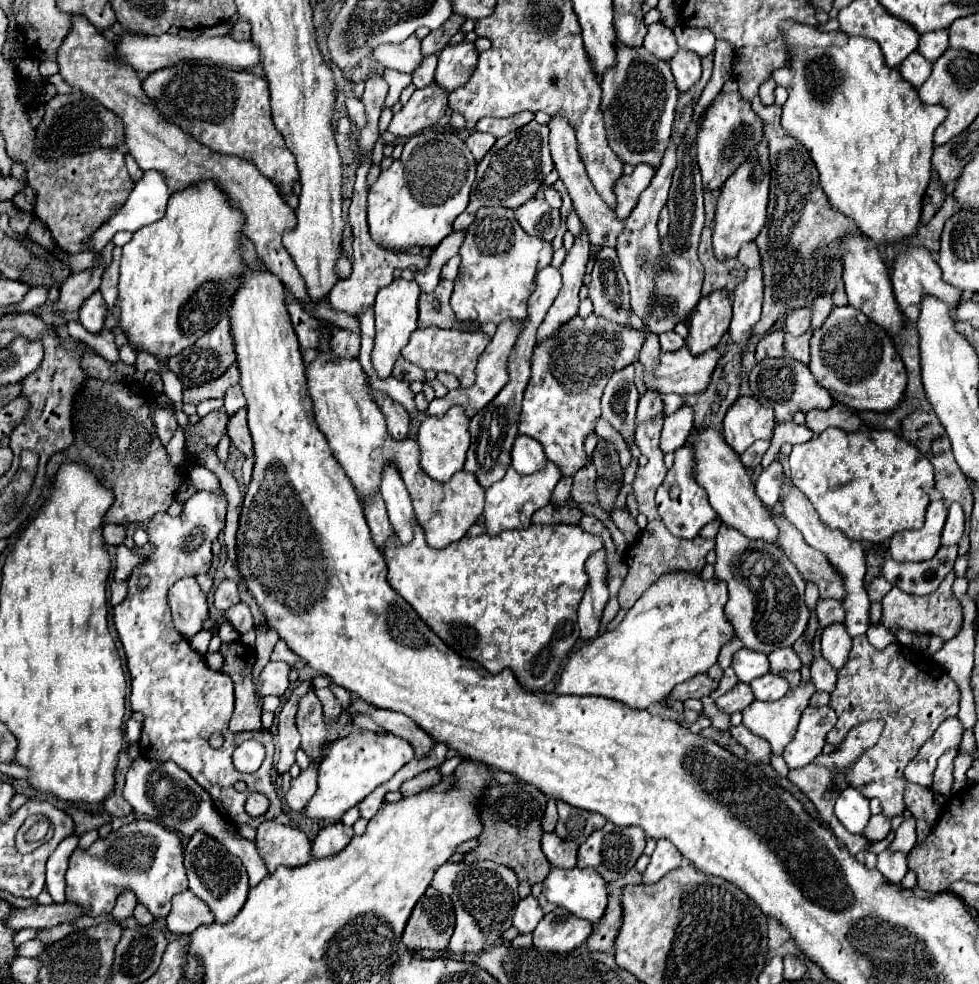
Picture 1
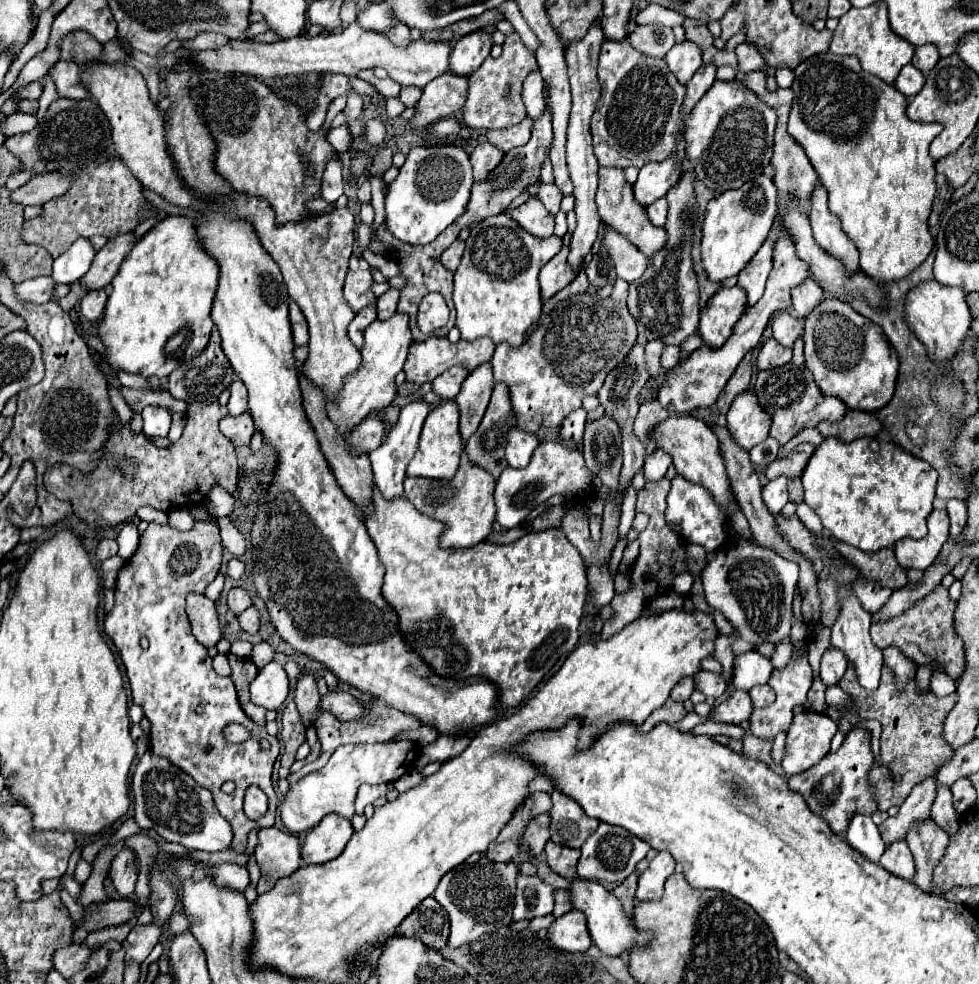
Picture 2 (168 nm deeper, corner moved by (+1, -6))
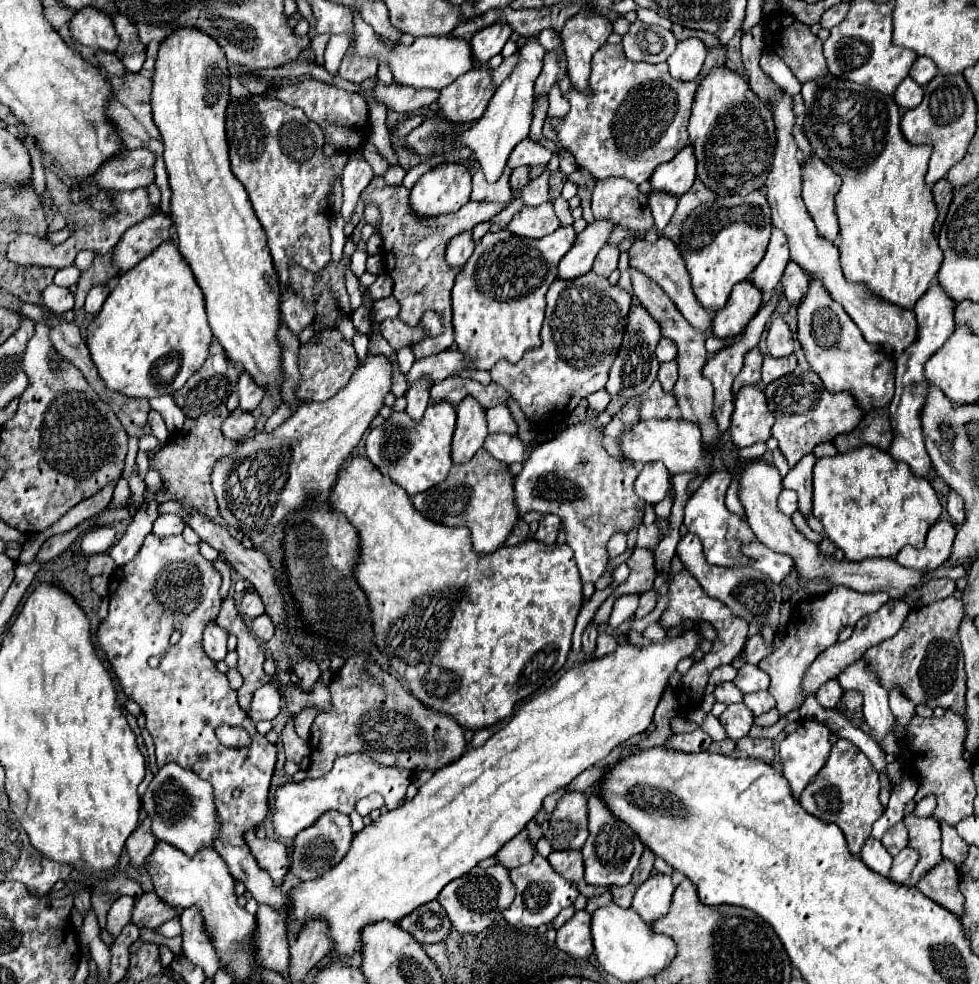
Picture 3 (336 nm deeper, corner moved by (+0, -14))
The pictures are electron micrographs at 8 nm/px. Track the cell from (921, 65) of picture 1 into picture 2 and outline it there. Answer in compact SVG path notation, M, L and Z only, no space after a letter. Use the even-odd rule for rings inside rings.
M912 64L904 66L894 82L894 86L906 96L906 98L912 98L920 92L920 88L924 86L924 74L920 70L916 70Z

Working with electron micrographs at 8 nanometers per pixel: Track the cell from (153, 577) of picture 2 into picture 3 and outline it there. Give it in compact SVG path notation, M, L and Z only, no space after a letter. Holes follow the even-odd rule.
M147 534L137 556L129 564L117 568L111 576L109 614L99 624L97 642L105 652L107 660L111 662L123 692L127 694L127 698L135 700L141 706L147 718L147 730L155 742L157 766L161 768L167 762L177 762L183 768L189 768L195 774L199 774L199 778L211 782L215 790L215 808L221 820L221 834L219 834L219 840L215 842L215 850L227 862L231 876L243 882L259 904L269 904L275 910L285 910L287 898L283 890L279 886L273 886L271 876L259 868L257 860L245 846L245 832L263 824L269 812L269 786L271 786L271 776L277 762L277 748L271 746L267 738L255 730L253 722L249 722L249 718L245 716L245 710L241 710L241 706L237 704L237 692L229 686L227 676L217 670L217 664L209 656L205 656L201 646L203 628L209 620L217 618L223 602L217 592L219 586L221 586L221 574L215 570L213 562L205 560L199 554L197 546L187 544L179 534L163 536L163 538ZM173 630L181 630L181 640L177 644L169 642ZM151 656L159 656L157 668L151 668L147 664ZM219 724L243 726L251 734L251 744L239 750L223 746L215 736L215 728ZM201 754L205 754L207 760L199 762L197 758ZM233 790L241 790L241 796L233 798Z

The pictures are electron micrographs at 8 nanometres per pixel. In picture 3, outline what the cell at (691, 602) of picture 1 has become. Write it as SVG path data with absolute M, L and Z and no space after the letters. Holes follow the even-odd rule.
M693 628L679 636L665 636L665 640L651 642L651 646L621 644L611 654L571 666L551 688L527 700L519 712L515 712L483 746L465 752L459 760L437 770L431 780L419 788L413 800L407 800L397 810L381 814L355 834L349 852L333 870L327 870L321 878L299 882L287 890L289 906L285 914L289 940L295 940L307 922L323 920L327 922L327 934L333 942L333 950L327 956L331 960L351 958L363 950L363 926L379 920L397 924L417 906L435 900L443 886L467 874L481 860L495 856L505 842L519 834L541 810L545 796L567 786L585 768L605 758L615 746L645 732L653 722L653 712L661 702L677 662L693 656L693 652L701 646L701 640L703 636Z

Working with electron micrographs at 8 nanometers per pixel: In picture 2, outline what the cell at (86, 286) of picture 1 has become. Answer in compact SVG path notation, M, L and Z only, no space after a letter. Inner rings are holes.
M134 232L116 234L112 240L108 240L108 244L100 252L96 252L90 270L80 280L84 284L84 288L98 290L98 288L104 288L106 284L110 284L136 242L138 242L138 238L134 236Z

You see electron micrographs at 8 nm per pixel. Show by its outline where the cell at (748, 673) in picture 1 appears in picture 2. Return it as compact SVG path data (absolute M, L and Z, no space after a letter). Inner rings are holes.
M750 650L750 652L734 658L732 684L738 690L750 690L756 684L766 684L772 670L774 670L774 666L766 656L758 654L756 650Z

